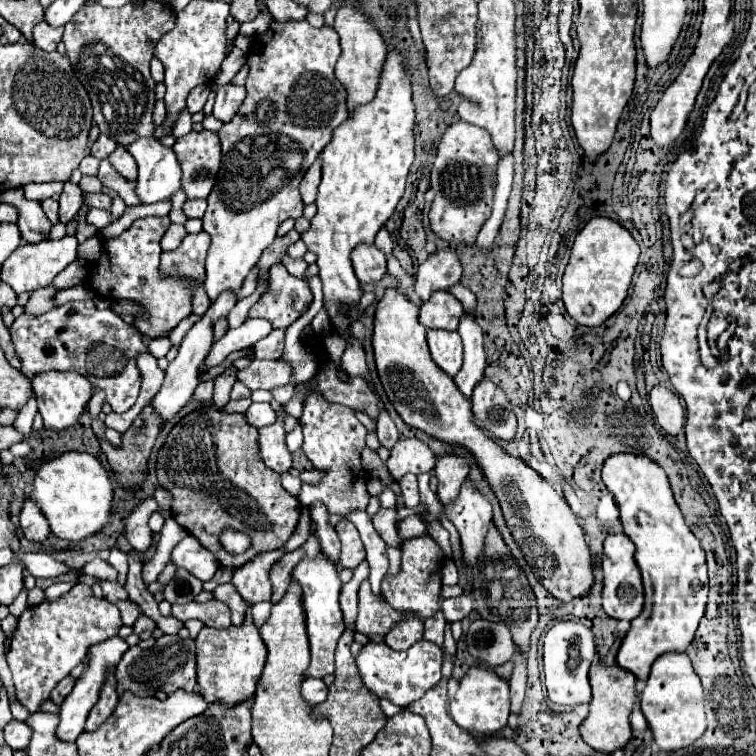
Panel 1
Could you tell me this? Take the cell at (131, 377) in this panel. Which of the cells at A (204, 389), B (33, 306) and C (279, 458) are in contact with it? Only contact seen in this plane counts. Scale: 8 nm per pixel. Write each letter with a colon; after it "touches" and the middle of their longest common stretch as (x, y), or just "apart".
A: apart
B: touches (40, 313)
C: apart

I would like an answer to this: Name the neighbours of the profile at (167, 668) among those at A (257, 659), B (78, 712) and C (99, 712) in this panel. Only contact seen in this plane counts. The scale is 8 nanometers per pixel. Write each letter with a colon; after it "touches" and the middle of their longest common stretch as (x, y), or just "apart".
A: touches (196, 664)
B: touches (122, 656)
C: touches (115, 687)

